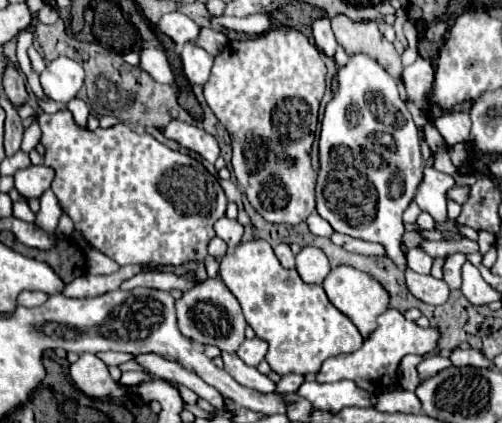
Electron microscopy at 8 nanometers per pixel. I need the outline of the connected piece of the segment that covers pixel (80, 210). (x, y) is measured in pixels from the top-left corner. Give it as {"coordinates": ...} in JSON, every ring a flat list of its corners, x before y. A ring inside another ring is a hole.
{"coordinates":[[69,109,51,115,39,113,37,121,43,131,43,165,55,169,51,191,59,199,61,209,75,223,75,231,79,231,93,249,105,253,119,265,141,265,149,269,161,265,179,267,191,261,205,261,207,243,215,237,213,225,217,219,225,217,227,201,219,181,211,177,211,173,199,161,195,161,191,155,169,149,149,133,137,133,127,123,117,123,107,129,97,127,95,131,89,131,87,127,75,123]]}

